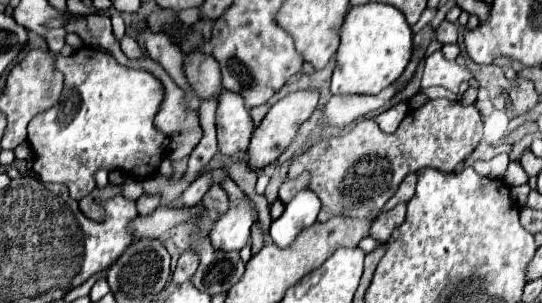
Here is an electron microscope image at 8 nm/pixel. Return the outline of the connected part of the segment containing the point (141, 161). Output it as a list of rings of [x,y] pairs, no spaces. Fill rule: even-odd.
[[[84,46],[76,50],[72,56],[56,56],[56,70],[64,74],[64,90],[62,100],[52,106],[50,110],[38,114],[28,124],[28,142],[32,146],[34,154],[34,166],[32,170],[40,176],[42,182],[60,182],[66,184],[70,190],[70,196],[74,200],[84,198],[96,188],[94,174],[98,170],[124,170],[128,176],[144,180],[158,172],[158,166],[164,158],[164,142],[168,140],[166,134],[162,134],[154,126],[154,118],[164,102],[164,86],[162,82],[142,68],[128,68],[116,62],[112,56],[98,52],[90,46]]]

